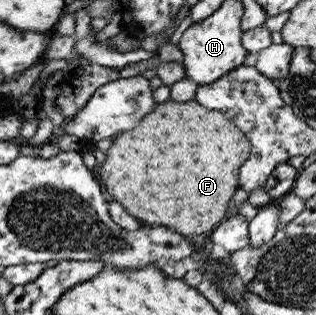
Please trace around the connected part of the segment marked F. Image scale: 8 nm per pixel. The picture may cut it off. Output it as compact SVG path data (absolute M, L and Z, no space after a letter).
M167 101L141 119L141 123L121 133L111 149L107 161L101 167L101 181L107 193L119 201L129 215L143 219L153 225L169 225L183 235L207 233L219 225L231 203L231 197L239 189L239 167L251 155L251 144L247 136L223 113L199 105L197 101L179 103Z

